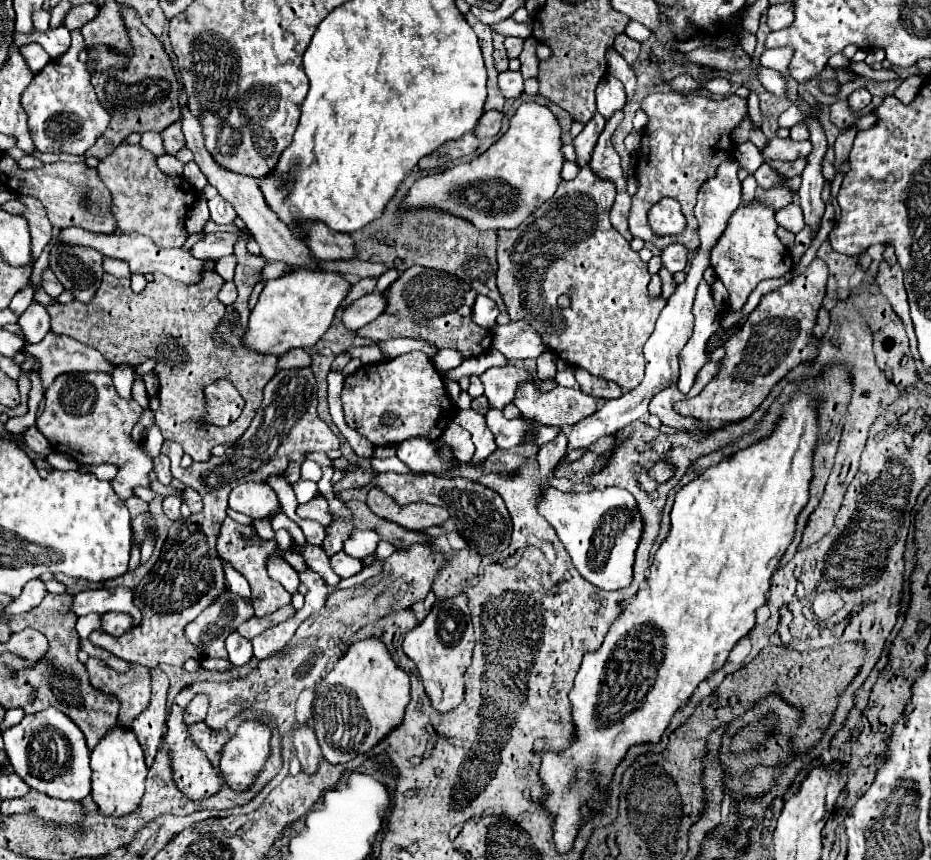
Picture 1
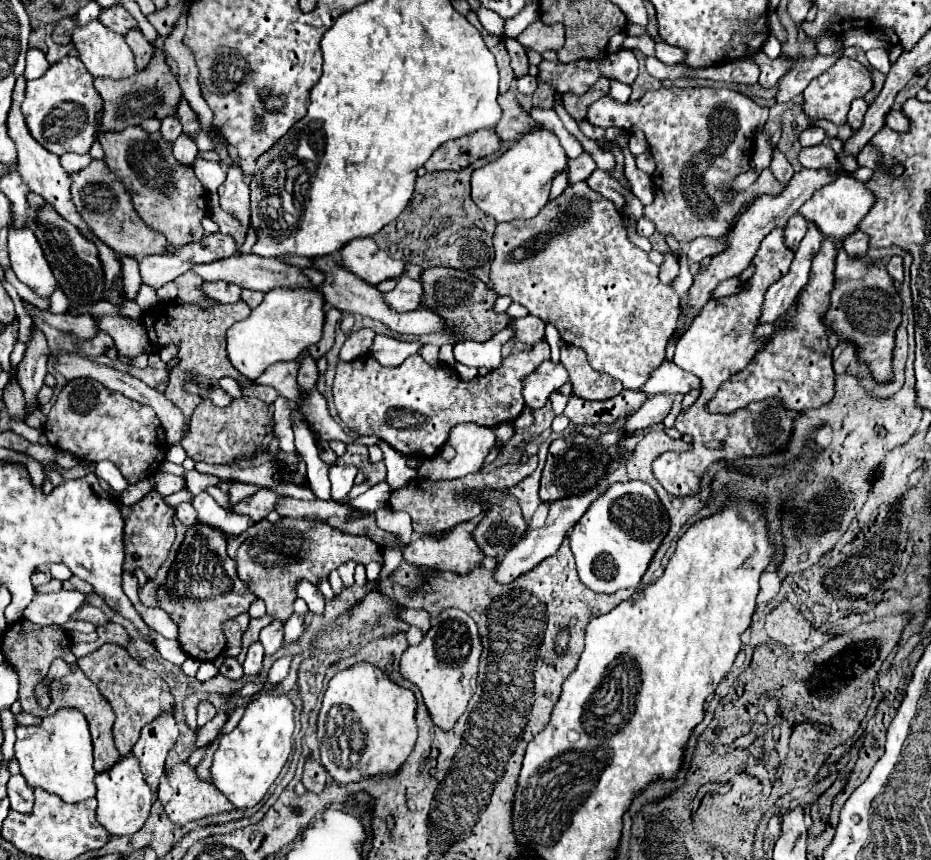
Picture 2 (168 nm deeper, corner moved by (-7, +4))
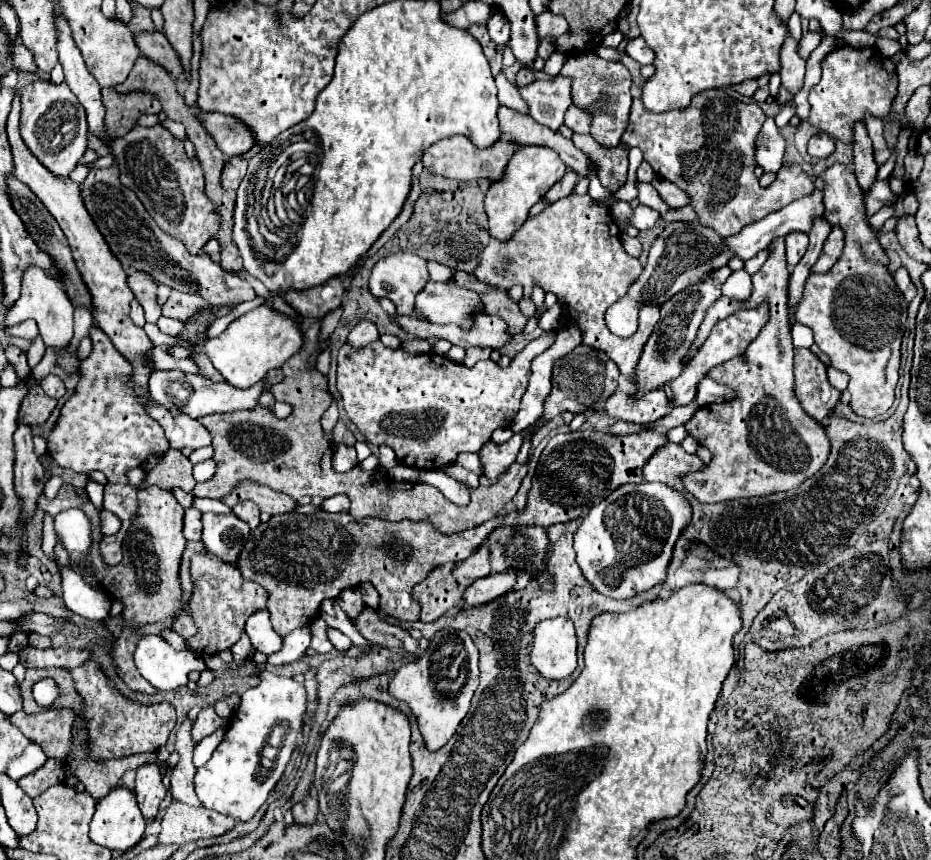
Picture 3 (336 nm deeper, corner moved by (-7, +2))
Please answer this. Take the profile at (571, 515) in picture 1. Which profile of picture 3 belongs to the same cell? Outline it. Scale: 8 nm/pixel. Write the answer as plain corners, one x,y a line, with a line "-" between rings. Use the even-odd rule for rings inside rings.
646,482
646,484
628,484
614,490
606,500
594,506
588,518
582,522
578,532
574,534
574,550
576,562
580,564
588,582
608,598
632,598
640,592
646,592
658,584
666,582
666,572
672,562
672,550
680,538
680,534
688,528
692,518
692,508
686,496
666,484

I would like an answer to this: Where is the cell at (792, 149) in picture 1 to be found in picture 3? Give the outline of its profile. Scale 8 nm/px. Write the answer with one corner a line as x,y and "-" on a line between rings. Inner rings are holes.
834,164
828,168
822,176
826,182
824,188
824,208
826,208
826,218
830,224
842,226
846,232
846,246
842,252
842,258
832,266
830,272
826,274
812,274
806,282
804,288
804,300
796,306
796,322
812,328
814,332
814,342
818,348
828,354
832,368
842,370
850,376
848,382
848,394
850,394
850,406
858,416
864,418
876,418
884,412
890,410
894,402
894,390
898,382
898,368
900,368
900,342
906,330
906,308
908,302
904,296
900,296
898,286
892,280
892,274
888,272
890,258
884,252
884,248
878,242
876,232
870,228
866,220
866,210
864,210
864,198
862,190
856,182
854,172
844,166
844,164

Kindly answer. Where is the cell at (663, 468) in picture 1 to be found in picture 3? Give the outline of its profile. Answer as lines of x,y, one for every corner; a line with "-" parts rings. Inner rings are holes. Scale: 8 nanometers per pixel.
776,238
772,242
770,258
752,276
752,296
744,302
727,296
718,298
708,308
698,338
690,348
688,358
696,354
718,320
738,310
754,308
760,302
770,304
770,320
762,328
760,336
748,346
748,350
708,372
708,378
734,388
738,400
716,406
702,406
686,424
686,432
696,438
700,446
706,446
714,456
712,462
704,466
704,470
684,476
686,490
700,502
720,502
728,498
766,496
792,490
798,488
804,480
812,478
828,460
830,440
824,426
802,410
792,390
794,352
788,324
788,278
790,270
784,256
784,238

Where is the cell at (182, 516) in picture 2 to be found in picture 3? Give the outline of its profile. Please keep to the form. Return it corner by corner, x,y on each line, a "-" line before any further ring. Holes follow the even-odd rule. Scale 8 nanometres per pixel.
188,508
184,516
184,536
186,540
200,540
200,530
202,530
202,512
196,508

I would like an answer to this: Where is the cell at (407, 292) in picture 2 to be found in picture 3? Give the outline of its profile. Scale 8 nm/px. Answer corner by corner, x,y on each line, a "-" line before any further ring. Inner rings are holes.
428,282
416,296
416,310
434,324
458,324
472,328
472,316
484,314
480,296
450,282

